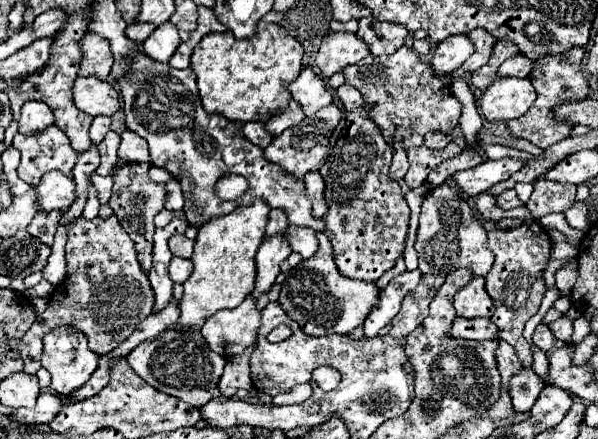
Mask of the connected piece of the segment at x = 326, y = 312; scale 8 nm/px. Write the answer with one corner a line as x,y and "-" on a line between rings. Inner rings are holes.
317,233
319,239
319,251
309,257
307,261
301,261
295,269
291,269
281,285
281,297
279,305
285,309
285,313
299,323
301,331
307,335
331,335
331,333
351,333
355,327
359,327
371,307
379,299
379,289
375,283
347,279
339,273
335,259
333,259
333,247
325,233

